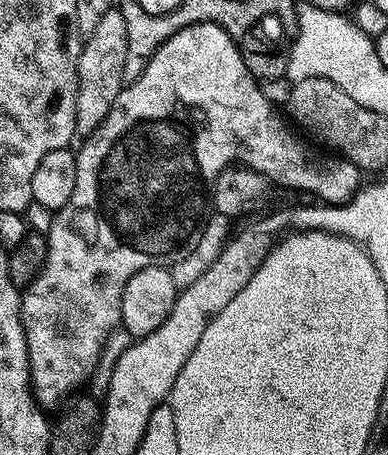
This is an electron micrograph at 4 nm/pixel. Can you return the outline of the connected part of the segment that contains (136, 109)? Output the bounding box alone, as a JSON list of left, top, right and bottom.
[22,20,357,403]

